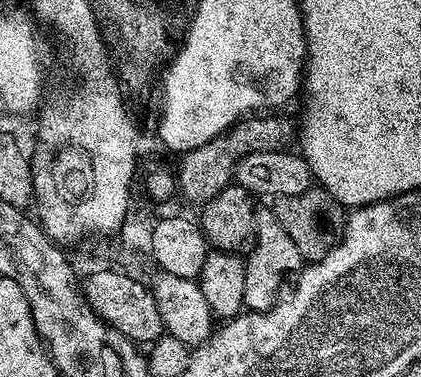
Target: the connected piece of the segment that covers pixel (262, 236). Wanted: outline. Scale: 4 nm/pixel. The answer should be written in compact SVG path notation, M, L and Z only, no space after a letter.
M258 208L255 215L255 229L257 238L252 249L248 250L245 262L243 299L246 310L264 313L272 305L277 304L290 278L301 272L303 258L299 247L295 247L295 239L291 239L291 235L283 231L283 223L279 223L277 214L272 208Z

